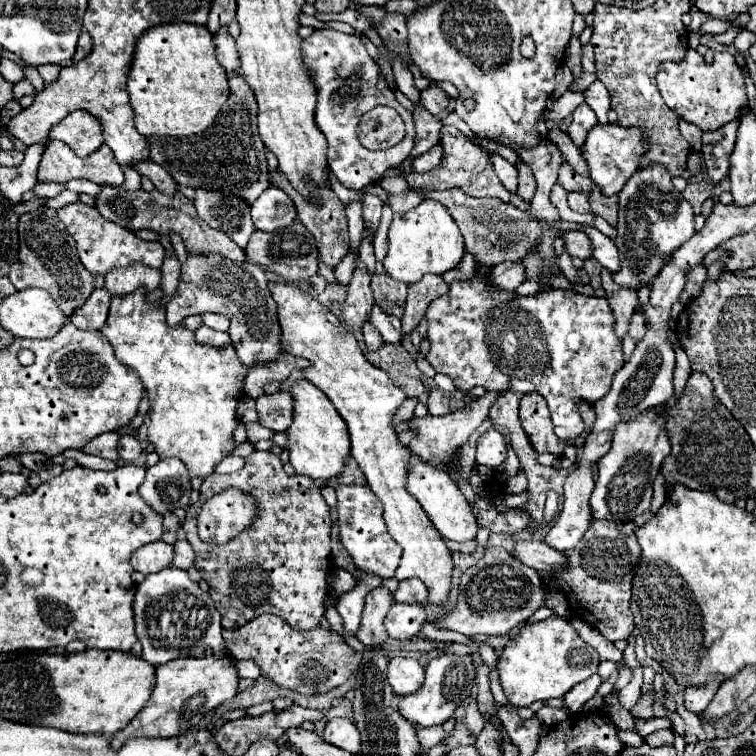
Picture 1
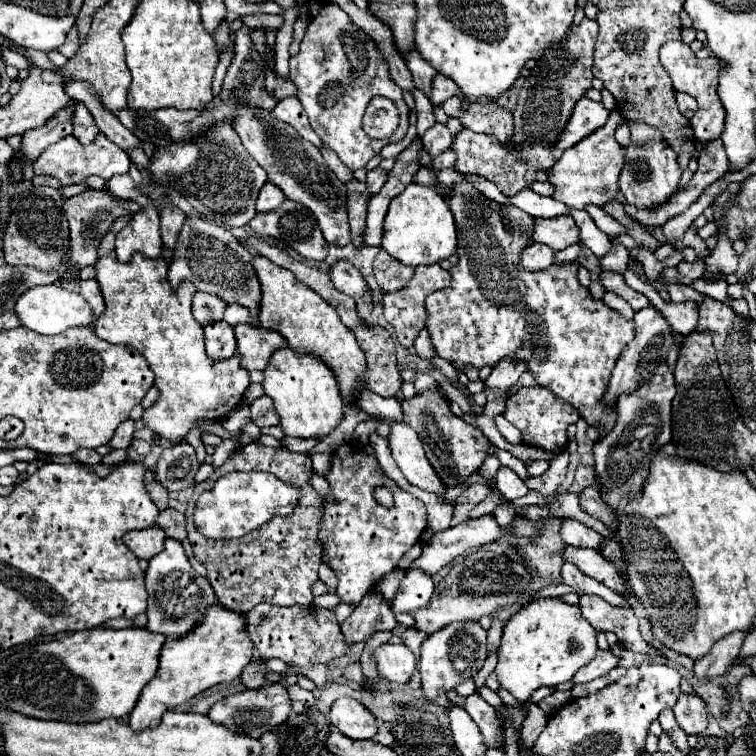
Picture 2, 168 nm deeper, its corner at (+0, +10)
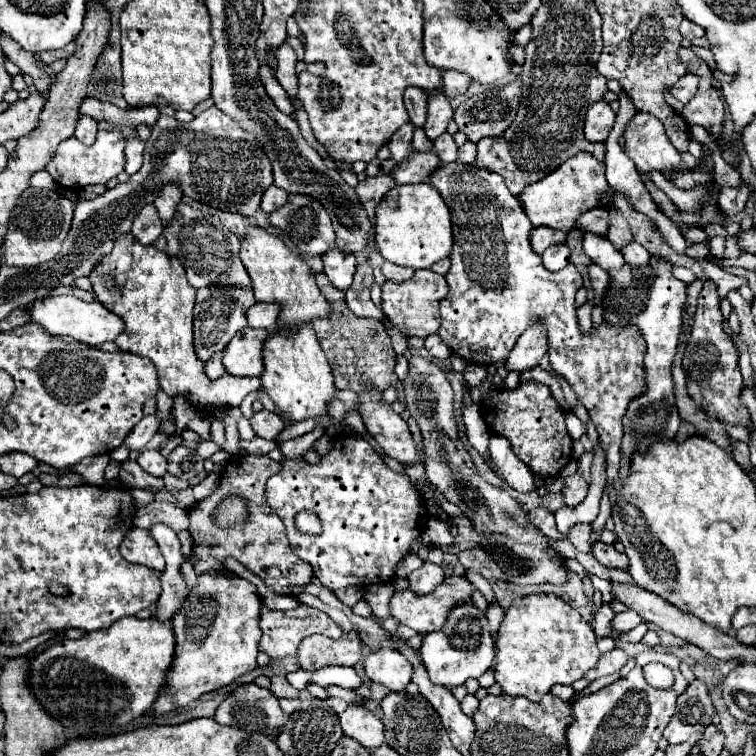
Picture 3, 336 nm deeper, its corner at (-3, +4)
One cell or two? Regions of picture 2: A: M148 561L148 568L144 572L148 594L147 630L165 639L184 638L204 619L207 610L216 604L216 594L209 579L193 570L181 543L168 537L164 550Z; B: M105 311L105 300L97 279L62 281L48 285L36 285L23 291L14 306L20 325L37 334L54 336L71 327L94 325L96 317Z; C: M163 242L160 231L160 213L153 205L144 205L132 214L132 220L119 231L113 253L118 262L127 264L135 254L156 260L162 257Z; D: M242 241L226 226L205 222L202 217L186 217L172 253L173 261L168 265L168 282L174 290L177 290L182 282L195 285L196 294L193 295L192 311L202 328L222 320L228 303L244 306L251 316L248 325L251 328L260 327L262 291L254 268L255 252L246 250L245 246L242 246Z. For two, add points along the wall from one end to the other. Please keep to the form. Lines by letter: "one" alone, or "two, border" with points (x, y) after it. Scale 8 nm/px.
A: one
B: two, border (60, 282), (63, 286), (78, 293), (89, 304), (90, 309), (96, 316)
C: one
D: two, border (196, 292), (203, 291), (216, 295), (227, 303)

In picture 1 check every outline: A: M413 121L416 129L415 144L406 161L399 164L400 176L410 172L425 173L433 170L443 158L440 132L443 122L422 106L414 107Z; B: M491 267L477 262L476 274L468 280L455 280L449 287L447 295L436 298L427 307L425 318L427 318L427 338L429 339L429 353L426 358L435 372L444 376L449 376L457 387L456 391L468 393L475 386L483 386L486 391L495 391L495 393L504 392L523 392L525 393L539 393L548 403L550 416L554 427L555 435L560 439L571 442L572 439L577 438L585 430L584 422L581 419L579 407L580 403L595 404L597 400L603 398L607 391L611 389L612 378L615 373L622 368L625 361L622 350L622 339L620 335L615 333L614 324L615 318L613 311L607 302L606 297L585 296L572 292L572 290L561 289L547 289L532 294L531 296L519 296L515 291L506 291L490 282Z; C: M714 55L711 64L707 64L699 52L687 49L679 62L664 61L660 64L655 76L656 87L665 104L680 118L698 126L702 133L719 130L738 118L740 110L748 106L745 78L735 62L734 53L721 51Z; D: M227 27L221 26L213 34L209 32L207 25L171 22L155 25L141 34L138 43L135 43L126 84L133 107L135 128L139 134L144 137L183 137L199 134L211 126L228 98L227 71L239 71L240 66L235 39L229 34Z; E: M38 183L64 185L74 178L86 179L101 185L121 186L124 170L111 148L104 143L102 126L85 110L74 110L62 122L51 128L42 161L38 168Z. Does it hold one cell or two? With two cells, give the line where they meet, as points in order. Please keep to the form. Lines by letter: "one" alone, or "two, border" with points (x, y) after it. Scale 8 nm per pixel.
A: two, border (439, 141), (427, 151), (421, 153), (412, 162), (412, 169), (414, 171)
B: one
C: one
D: two, border (213, 34), (214, 56), (226, 71)
E: two, border (48, 139), (58, 139), (64, 142), (81, 157), (104, 143)

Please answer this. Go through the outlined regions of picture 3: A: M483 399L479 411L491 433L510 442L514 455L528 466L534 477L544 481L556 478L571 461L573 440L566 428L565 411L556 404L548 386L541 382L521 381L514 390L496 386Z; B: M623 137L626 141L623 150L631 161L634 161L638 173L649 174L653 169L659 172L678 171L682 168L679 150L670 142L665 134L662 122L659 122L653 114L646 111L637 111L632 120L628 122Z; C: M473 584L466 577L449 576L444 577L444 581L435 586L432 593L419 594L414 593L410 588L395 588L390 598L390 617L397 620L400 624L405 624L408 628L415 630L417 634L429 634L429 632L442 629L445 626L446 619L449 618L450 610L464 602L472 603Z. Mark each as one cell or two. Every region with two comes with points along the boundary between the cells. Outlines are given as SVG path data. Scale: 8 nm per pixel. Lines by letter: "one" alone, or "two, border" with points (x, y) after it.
A: one
B: one
C: one

